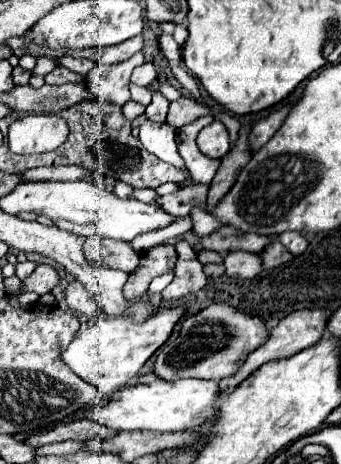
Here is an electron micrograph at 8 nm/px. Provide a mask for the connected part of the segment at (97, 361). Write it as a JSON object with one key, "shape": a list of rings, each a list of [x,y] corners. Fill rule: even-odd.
{"shape":[[[171,304],[159,308],[149,320],[133,322],[129,318],[103,318],[89,326],[85,332],[77,334],[75,340],[63,352],[65,364],[85,382],[93,384],[101,396],[111,396],[121,390],[131,378],[135,378],[141,366],[151,358],[151,354],[171,336],[173,326],[187,312],[185,304]]]}

